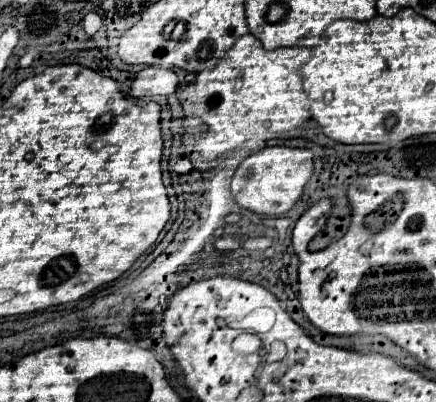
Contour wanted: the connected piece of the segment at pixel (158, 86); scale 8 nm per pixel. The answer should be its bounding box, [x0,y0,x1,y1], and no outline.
[130,67,178,101]

